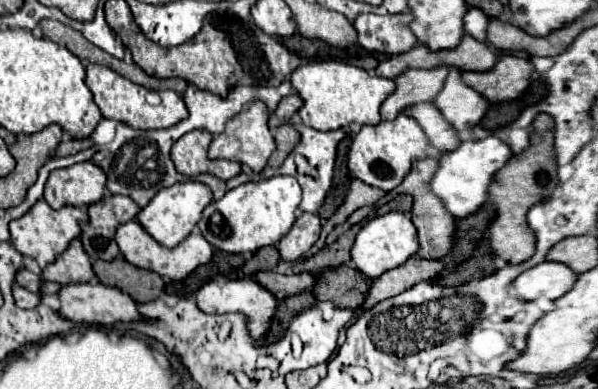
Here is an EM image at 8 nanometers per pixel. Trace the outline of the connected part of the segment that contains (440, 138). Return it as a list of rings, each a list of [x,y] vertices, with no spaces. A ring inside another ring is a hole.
[[[416,104],[404,110],[408,116],[412,116],[414,120],[418,120],[418,124],[422,126],[422,130],[426,132],[430,144],[438,150],[438,152],[448,152],[448,150],[456,150],[456,146],[460,146],[460,138],[458,132],[454,130],[452,124],[448,124],[444,120],[444,116],[440,114],[440,110],[436,110],[434,104]]]

